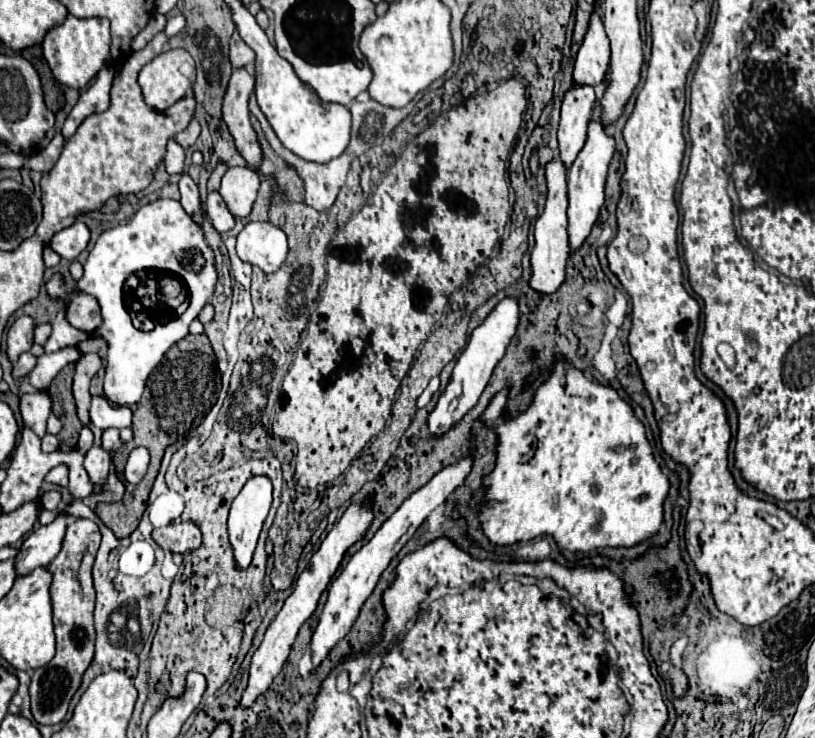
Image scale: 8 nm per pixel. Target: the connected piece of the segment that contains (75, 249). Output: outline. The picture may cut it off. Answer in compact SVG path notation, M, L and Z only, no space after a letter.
M75 222L73 226L57 232L51 238L49 248L55 250L61 258L75 260L87 248L87 242L89 242L89 228L83 222Z

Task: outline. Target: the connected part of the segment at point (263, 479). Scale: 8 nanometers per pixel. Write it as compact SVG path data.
M251 476L231 504L229 540L239 568L251 564L261 526L271 506L271 494L273 486L267 476Z

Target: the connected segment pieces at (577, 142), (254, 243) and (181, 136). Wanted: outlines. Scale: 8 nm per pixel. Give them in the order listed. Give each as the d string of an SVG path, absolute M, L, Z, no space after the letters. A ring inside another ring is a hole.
M573 84L565 96L561 106L561 122L559 122L559 156L565 162L565 166L571 166L577 158L579 150L585 144L587 136L587 124L591 120L595 106L595 88Z
M273 224L245 226L237 236L237 254L243 262L259 266L263 272L275 272L287 256L287 236Z
M193 118L193 120L189 122L189 126L187 126L185 130L181 130L181 132L175 136L175 140L177 140L183 148L189 148L189 146L195 144L197 136L199 136L199 122Z

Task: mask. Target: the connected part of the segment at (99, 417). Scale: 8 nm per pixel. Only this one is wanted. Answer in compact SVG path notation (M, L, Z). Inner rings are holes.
M93 396L91 399L91 424L107 430L107 428L125 428L131 426L131 410L127 406L111 406L103 396Z

